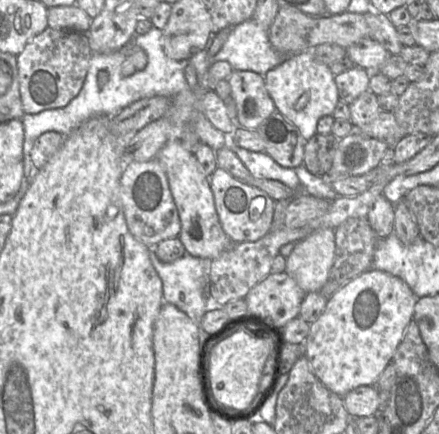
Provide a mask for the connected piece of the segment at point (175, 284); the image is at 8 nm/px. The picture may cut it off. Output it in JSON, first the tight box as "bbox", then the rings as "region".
{"bbox":[150,250,212,325],"region":[[[153,250],[150,251],[150,260],[162,281],[163,302],[176,306],[199,325],[202,317],[207,312],[208,271],[212,260],[202,259],[186,253],[175,261],[164,263]]]}

